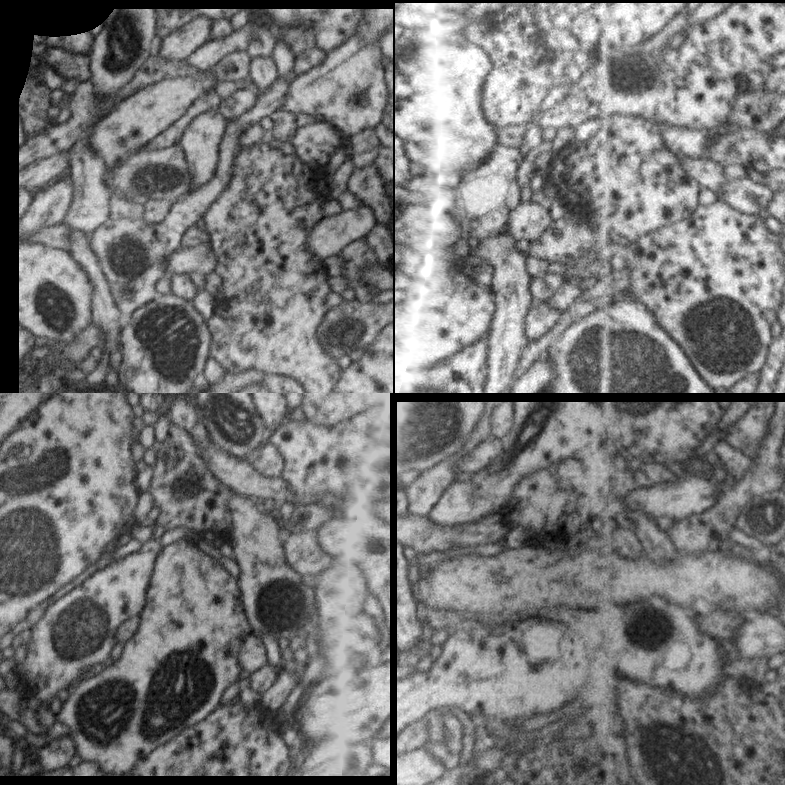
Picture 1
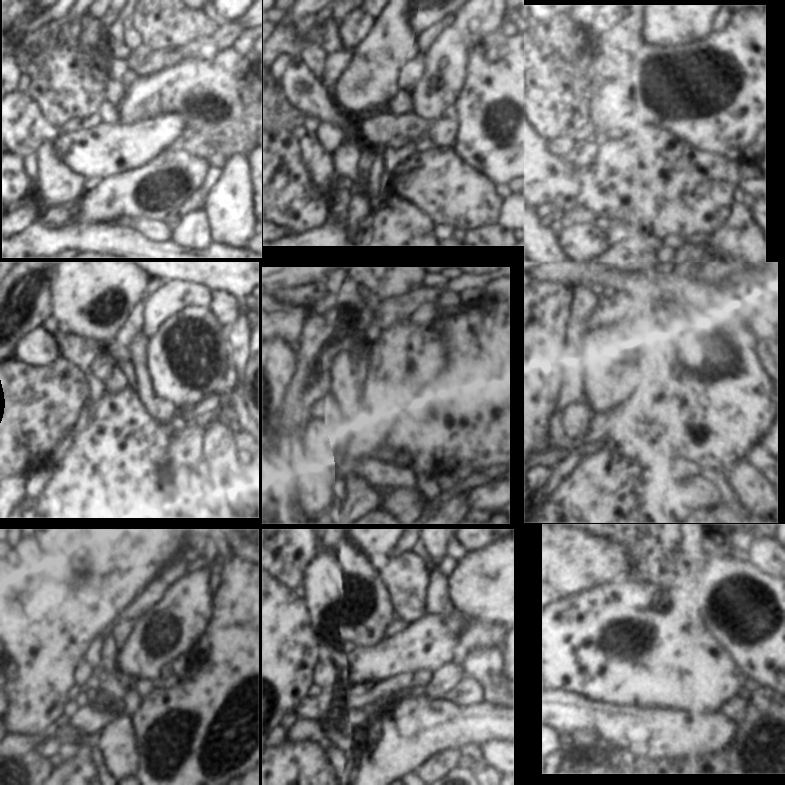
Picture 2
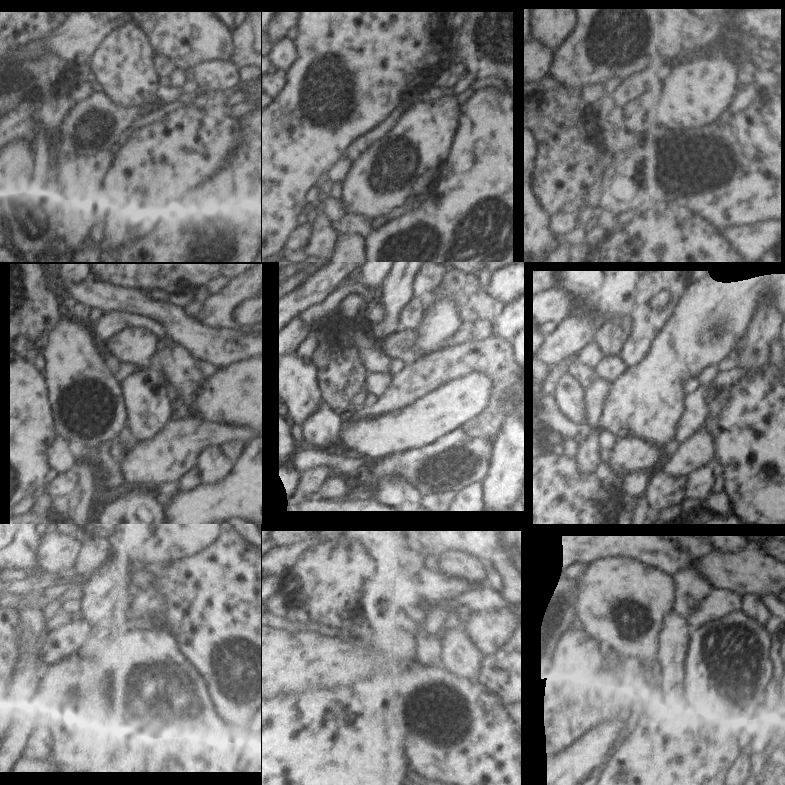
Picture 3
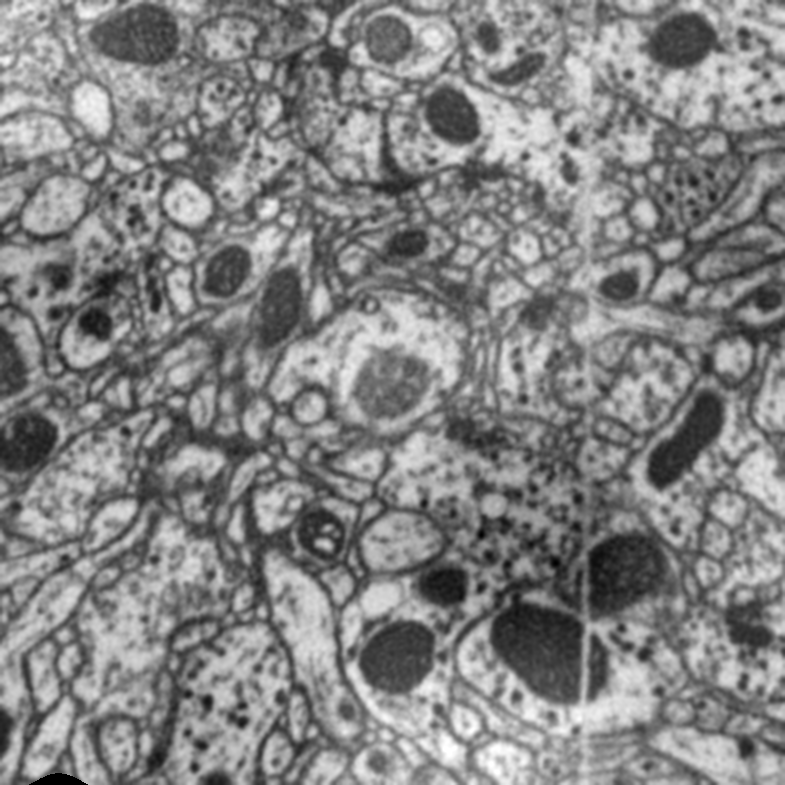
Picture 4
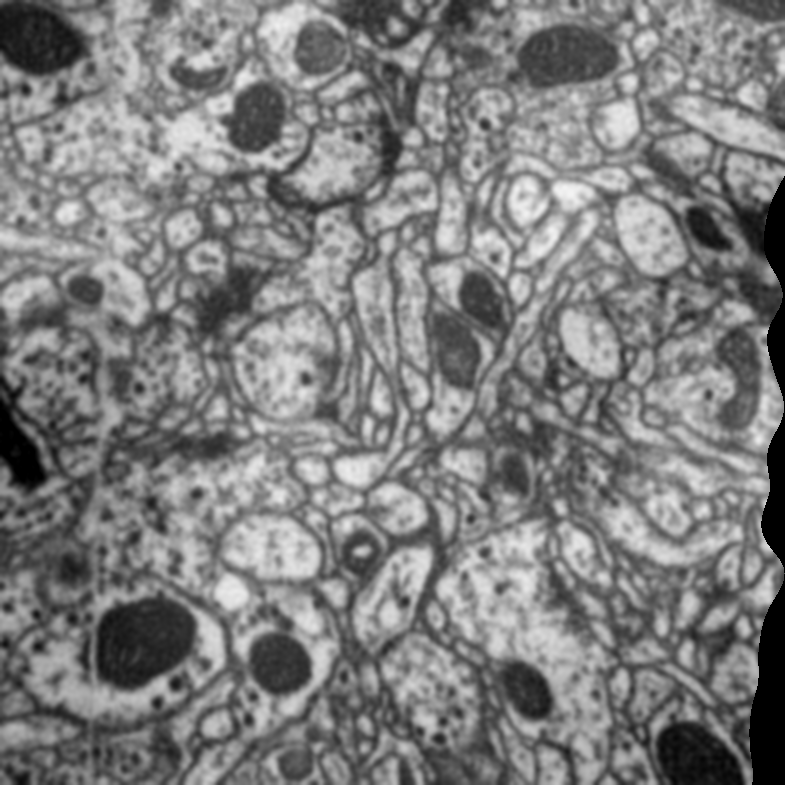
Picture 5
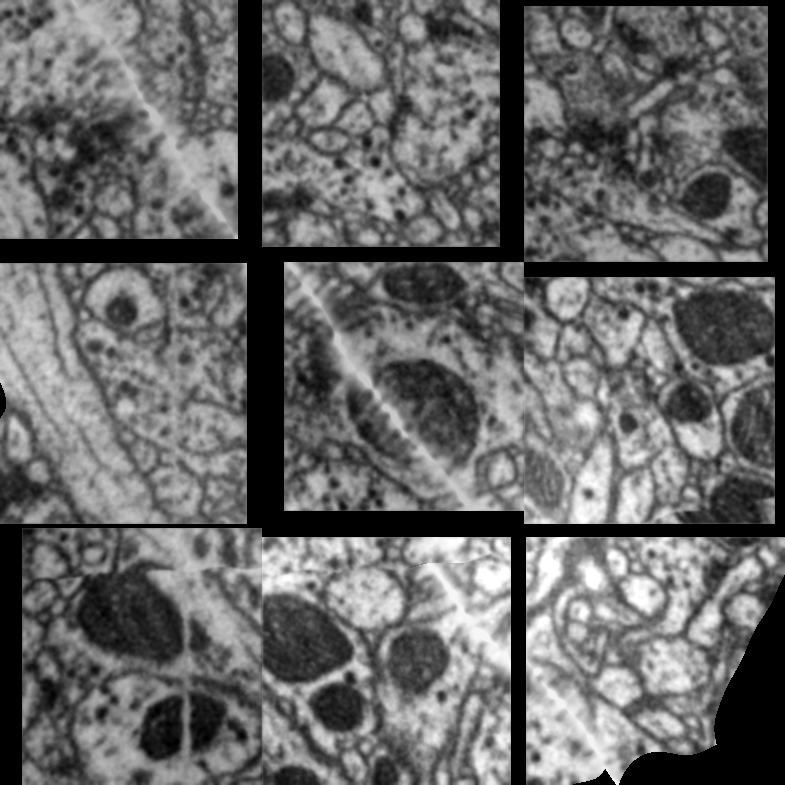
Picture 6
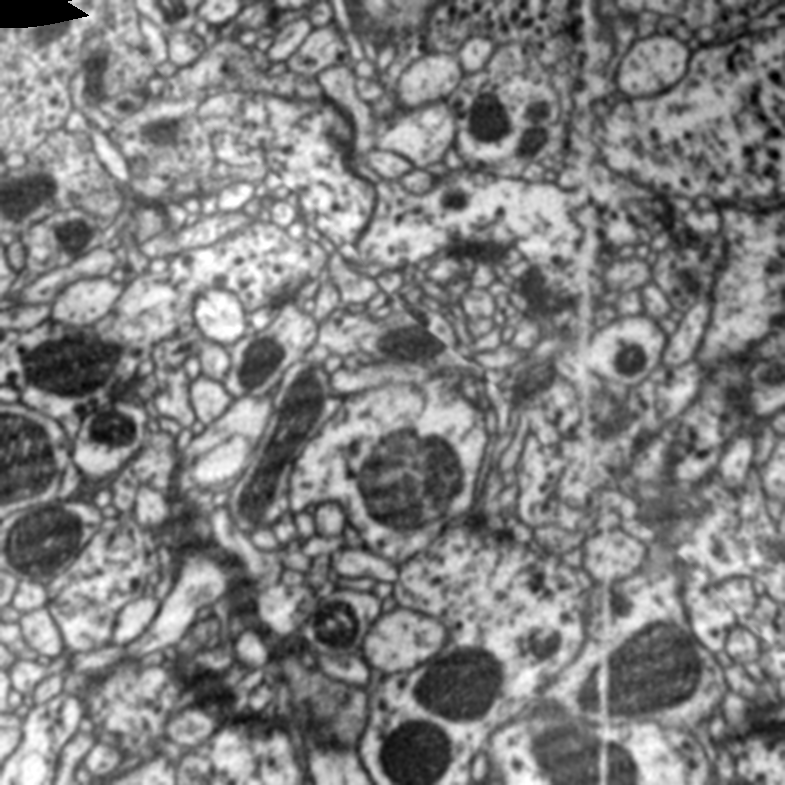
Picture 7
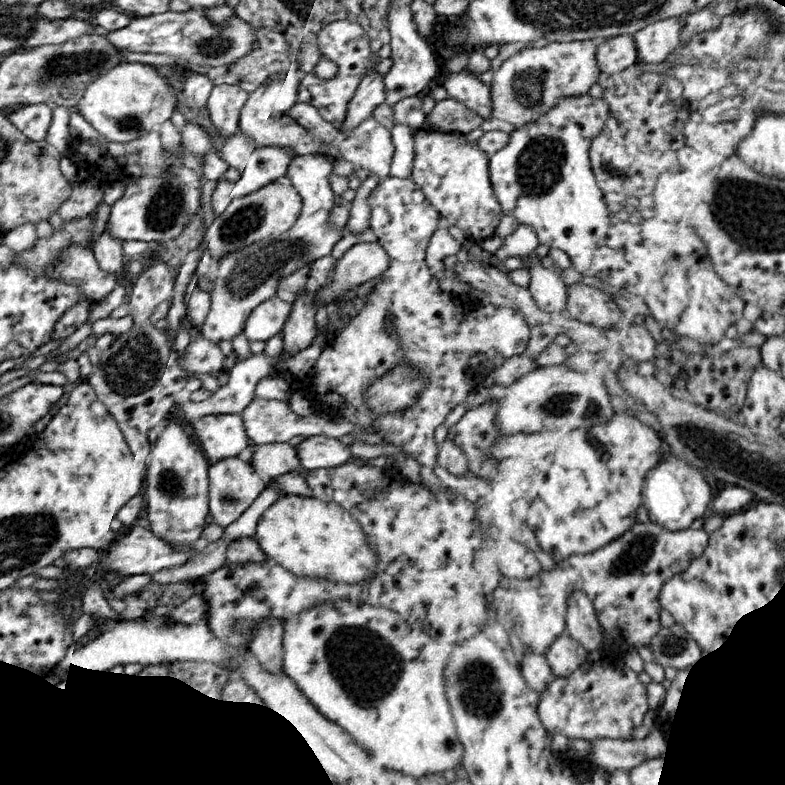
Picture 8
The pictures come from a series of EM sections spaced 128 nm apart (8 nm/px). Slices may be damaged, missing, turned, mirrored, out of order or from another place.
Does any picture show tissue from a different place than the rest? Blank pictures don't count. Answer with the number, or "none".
none

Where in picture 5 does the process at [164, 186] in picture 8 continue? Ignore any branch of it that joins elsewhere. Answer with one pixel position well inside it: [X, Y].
[588, 340]

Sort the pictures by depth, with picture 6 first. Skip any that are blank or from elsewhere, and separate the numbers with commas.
6, 7, 4, 5, 8, 2, 3, 1

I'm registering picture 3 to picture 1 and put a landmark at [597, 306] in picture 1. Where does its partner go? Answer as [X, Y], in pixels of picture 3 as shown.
[113, 633]

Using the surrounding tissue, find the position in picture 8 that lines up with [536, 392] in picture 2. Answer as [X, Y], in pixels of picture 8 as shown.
[430, 401]

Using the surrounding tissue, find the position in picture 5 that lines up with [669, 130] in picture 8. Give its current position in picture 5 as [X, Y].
[173, 13]

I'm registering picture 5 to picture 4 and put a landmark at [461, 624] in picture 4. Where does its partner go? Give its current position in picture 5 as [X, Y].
[218, 629]

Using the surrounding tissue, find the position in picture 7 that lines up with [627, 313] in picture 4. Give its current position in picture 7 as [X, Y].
[624, 391]

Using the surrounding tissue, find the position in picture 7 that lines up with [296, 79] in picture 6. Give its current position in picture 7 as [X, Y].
[467, 125]

